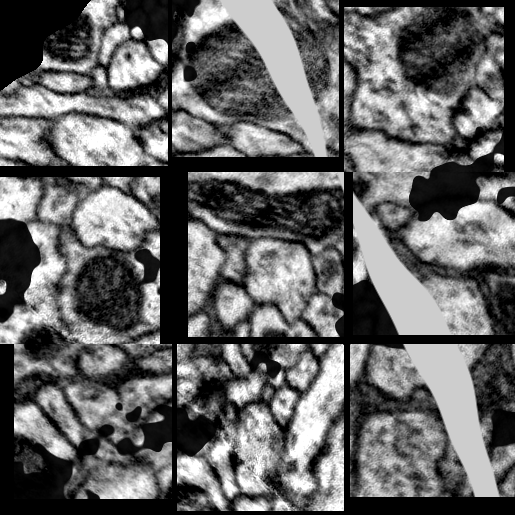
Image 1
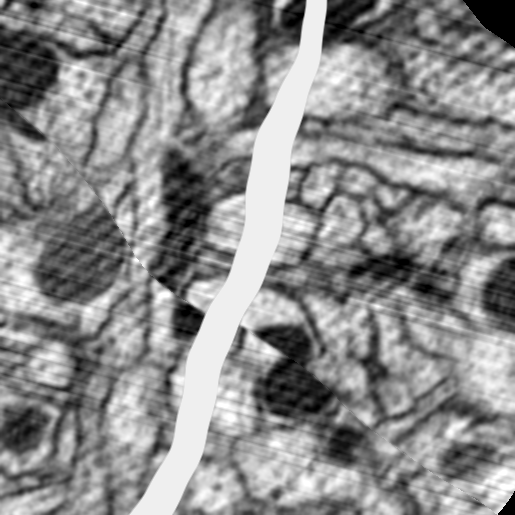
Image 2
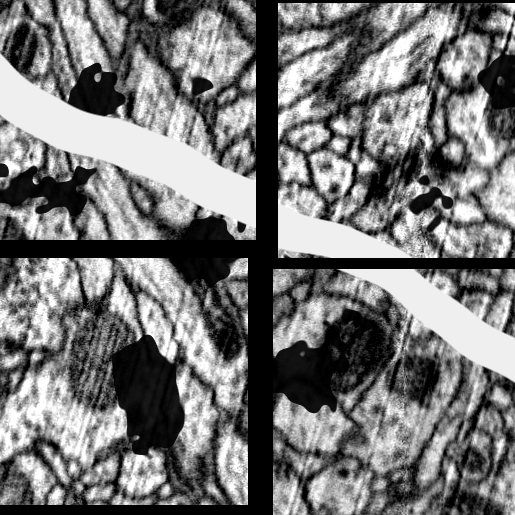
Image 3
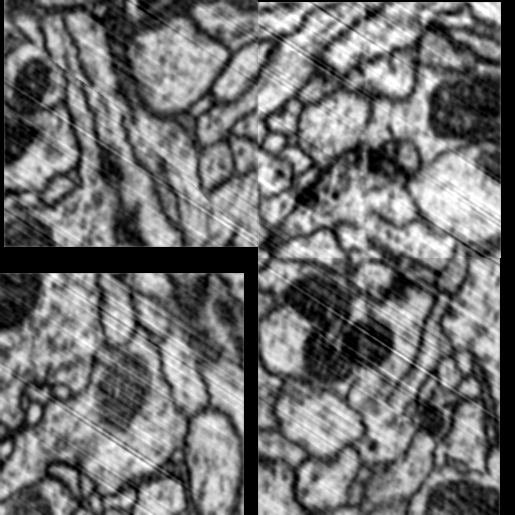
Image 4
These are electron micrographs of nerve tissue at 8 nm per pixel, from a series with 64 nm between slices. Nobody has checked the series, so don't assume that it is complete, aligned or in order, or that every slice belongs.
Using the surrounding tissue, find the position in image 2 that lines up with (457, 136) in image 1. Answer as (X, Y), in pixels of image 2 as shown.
(100, 53)

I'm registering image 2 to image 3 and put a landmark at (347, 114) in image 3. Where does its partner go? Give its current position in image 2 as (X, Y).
(392, 185)

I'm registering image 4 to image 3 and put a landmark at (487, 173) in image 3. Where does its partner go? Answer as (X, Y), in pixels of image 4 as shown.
(429, 170)

